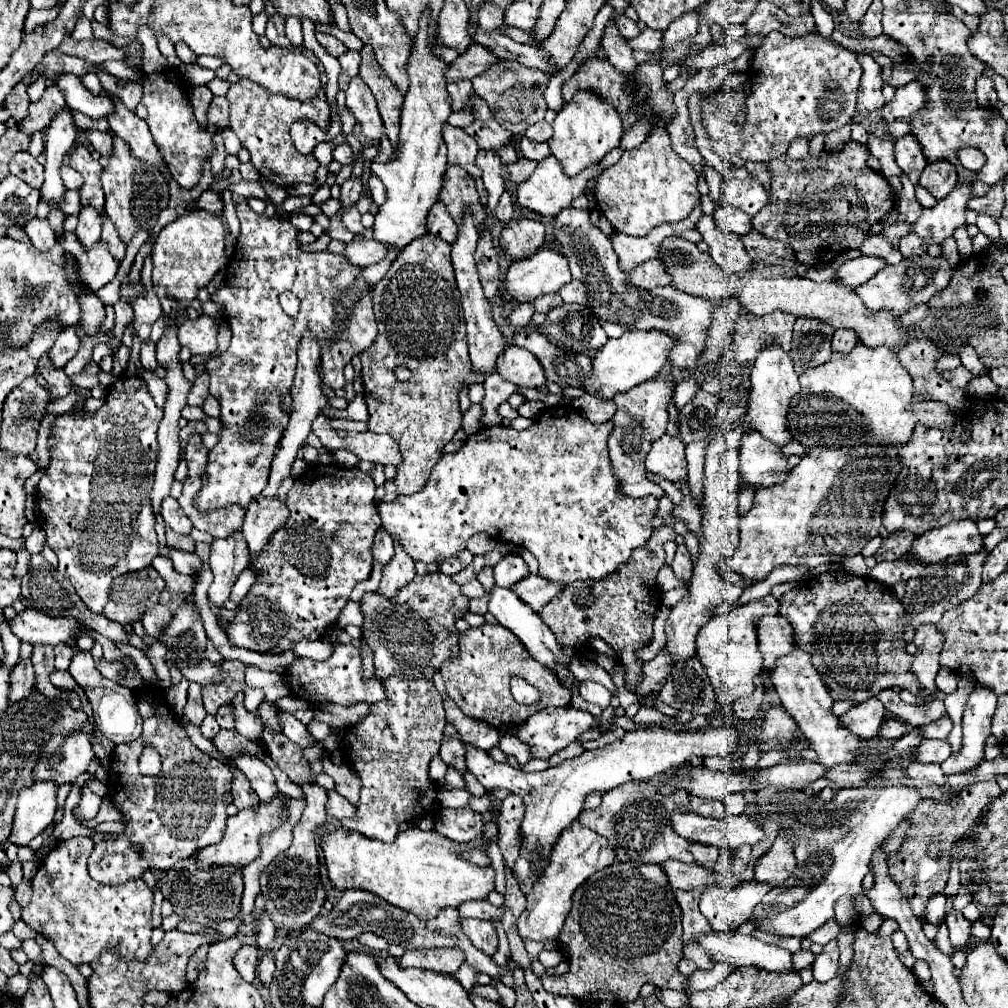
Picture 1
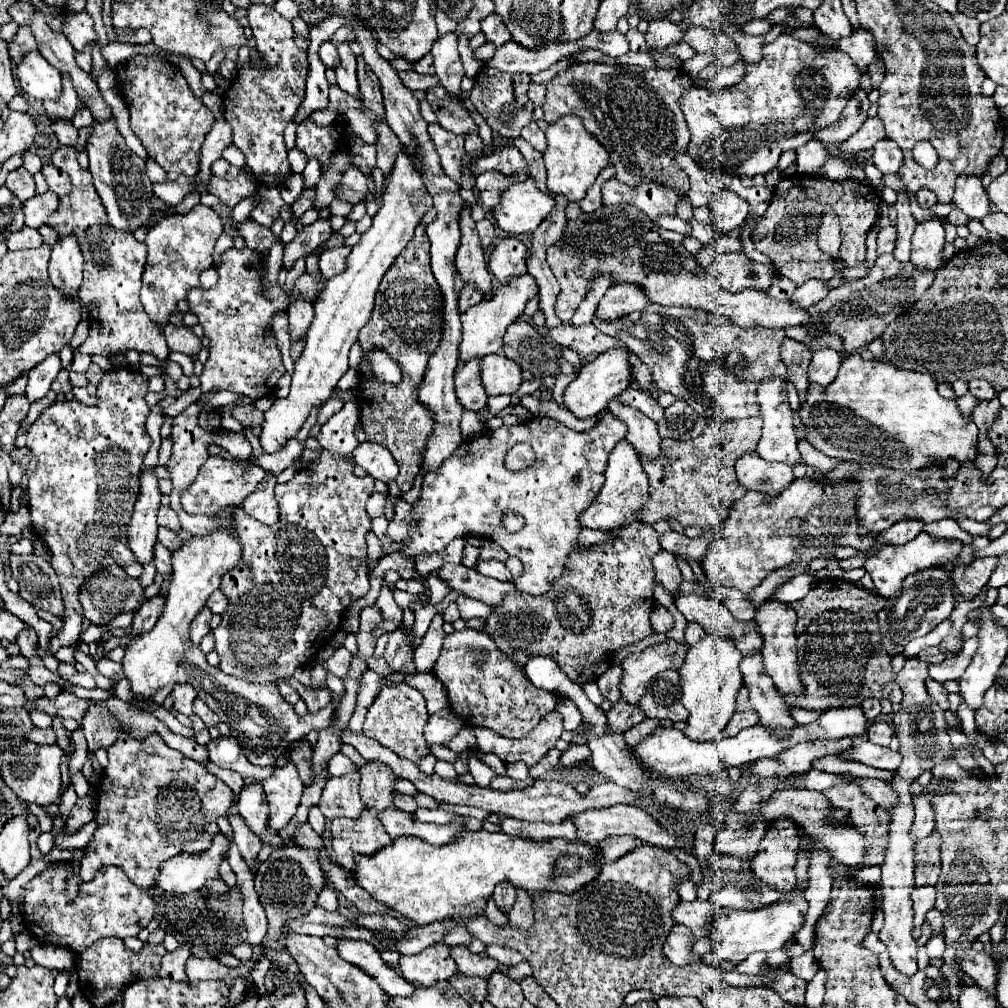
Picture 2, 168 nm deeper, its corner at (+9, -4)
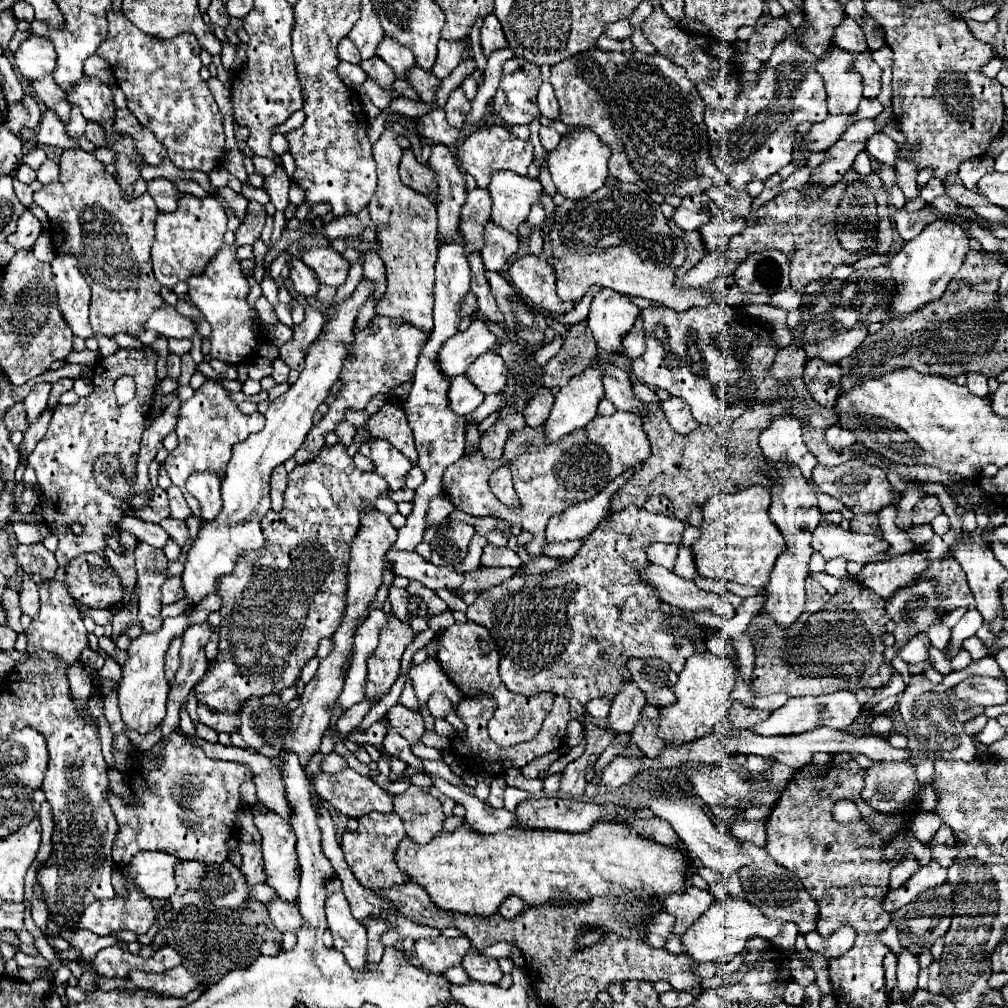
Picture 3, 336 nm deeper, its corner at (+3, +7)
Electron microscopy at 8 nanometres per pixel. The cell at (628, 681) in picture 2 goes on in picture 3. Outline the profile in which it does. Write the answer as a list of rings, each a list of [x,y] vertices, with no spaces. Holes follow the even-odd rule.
[[[629,678],[623,682],[619,694],[613,698],[611,712],[607,718],[607,726],[615,732],[631,732],[635,724],[639,722],[639,712],[647,706],[647,700],[639,688],[635,688],[635,682]]]

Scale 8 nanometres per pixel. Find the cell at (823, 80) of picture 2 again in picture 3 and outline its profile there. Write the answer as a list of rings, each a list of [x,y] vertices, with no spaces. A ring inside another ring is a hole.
[[[797,34],[785,36],[773,50],[771,58],[761,66],[759,80],[755,86],[739,86],[735,104],[729,110],[705,108],[705,124],[709,136],[709,152],[713,164],[723,170],[734,188],[744,189],[746,184],[759,178],[765,182],[769,176],[777,174],[779,168],[791,162],[791,142],[795,140],[795,128],[799,122],[823,122],[827,118],[827,92],[823,78],[815,72],[817,58],[807,52],[799,42]]]

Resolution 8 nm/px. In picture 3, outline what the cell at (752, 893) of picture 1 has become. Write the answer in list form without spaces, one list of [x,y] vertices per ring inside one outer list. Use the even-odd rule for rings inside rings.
[[[687,886],[679,894],[671,894],[663,900],[663,910],[675,914],[673,932],[681,934],[687,930],[713,902],[713,894],[709,890],[701,890],[695,886]]]

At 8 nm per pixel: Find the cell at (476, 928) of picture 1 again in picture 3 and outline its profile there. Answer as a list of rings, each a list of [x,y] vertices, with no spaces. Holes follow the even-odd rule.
[[[471,948],[467,958],[463,958],[463,968],[469,974],[469,978],[473,978],[477,982],[497,984],[503,976],[497,960],[489,958],[489,956],[483,956],[477,948]]]

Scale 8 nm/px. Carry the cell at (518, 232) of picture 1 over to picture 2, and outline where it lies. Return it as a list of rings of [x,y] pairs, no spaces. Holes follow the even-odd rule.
[[[515,237],[499,239],[491,251],[489,269],[499,279],[499,283],[509,283],[509,279],[527,273],[527,247]]]

